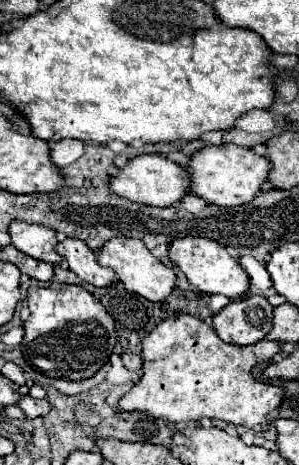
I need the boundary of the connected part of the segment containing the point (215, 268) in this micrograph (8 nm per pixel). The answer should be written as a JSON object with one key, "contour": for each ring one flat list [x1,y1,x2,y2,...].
{"contour":[[178,238,170,244,170,260,186,274,188,282,204,294,224,294,228,298,242,298,248,294,250,278,236,258,224,246,208,238]]}

